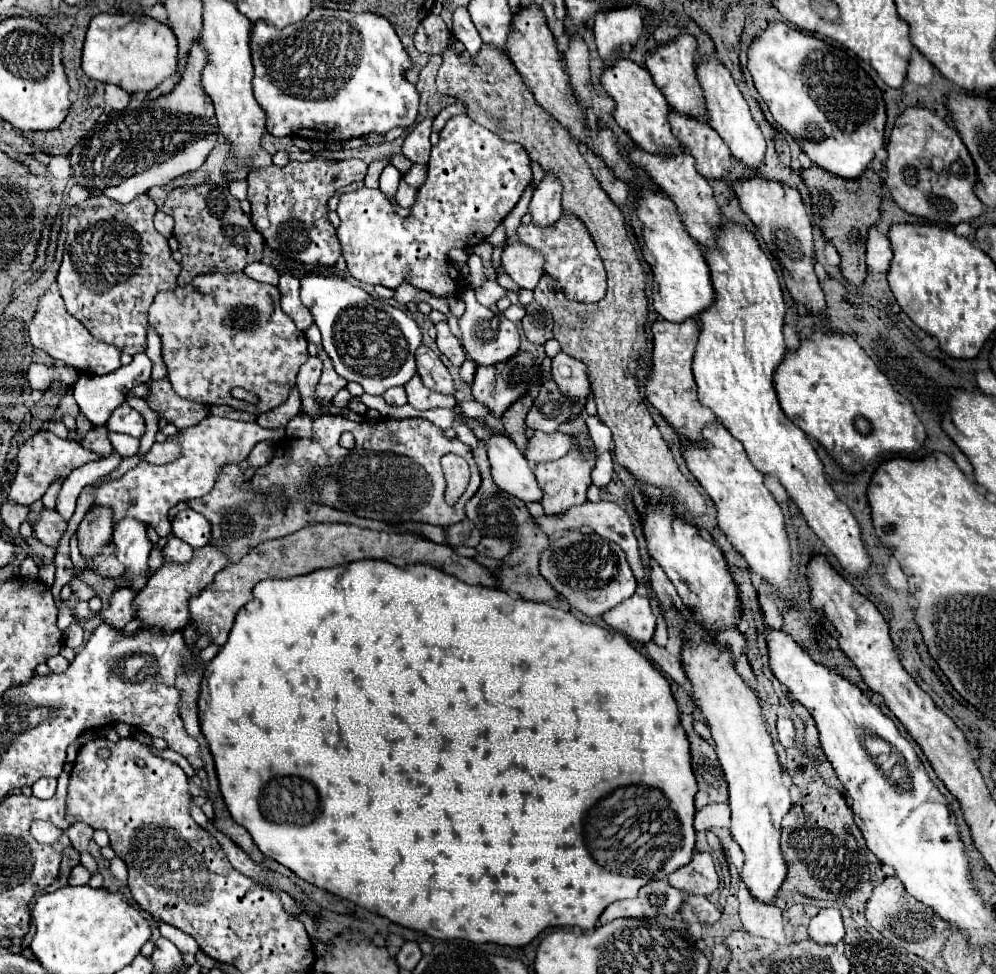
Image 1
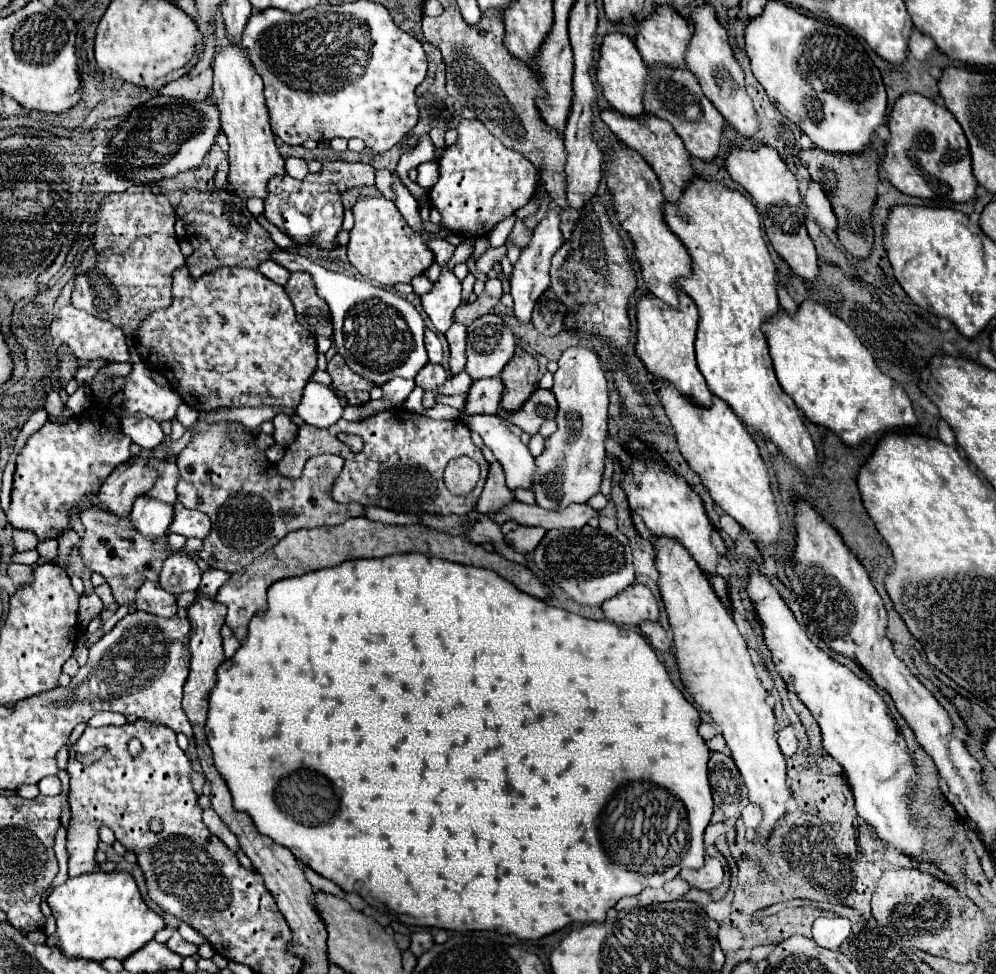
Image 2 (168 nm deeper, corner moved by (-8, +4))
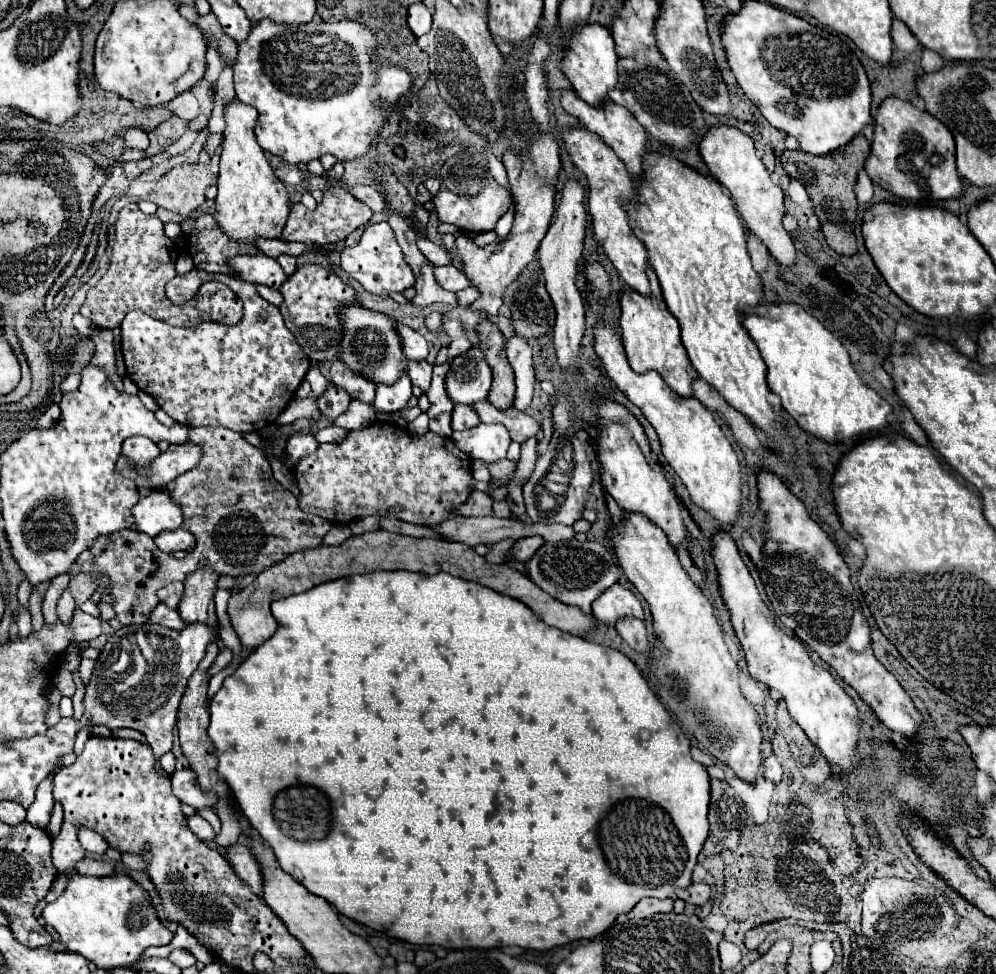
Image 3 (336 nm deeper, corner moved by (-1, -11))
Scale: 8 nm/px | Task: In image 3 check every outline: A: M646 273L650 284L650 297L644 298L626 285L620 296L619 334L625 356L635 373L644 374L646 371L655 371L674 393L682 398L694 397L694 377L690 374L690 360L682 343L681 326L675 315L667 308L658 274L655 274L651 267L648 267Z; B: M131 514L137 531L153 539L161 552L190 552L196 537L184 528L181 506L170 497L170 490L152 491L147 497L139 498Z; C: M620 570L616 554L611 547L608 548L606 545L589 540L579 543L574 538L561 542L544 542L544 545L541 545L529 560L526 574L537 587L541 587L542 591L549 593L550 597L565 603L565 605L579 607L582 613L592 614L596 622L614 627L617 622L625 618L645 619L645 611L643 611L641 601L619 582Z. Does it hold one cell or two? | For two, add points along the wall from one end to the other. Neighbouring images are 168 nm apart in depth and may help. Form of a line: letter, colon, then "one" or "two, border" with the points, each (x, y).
A: one
B: two, border (183, 526), (181, 525), (174, 530), (164, 530), (153, 539)
C: two, border (619, 583), (615, 582), (612, 584), (591, 604), (592, 613)

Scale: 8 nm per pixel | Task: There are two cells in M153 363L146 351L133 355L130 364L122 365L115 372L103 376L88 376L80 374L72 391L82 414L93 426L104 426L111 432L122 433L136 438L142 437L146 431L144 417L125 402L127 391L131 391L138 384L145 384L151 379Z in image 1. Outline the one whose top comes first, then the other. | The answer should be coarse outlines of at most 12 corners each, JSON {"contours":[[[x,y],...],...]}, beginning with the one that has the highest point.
{"contours":[[[144,351],[103,376],[80,374],[73,397],[93,426],[105,427],[127,391],[151,379]],[[125,401],[112,411],[105,428],[138,439],[144,417]]]}

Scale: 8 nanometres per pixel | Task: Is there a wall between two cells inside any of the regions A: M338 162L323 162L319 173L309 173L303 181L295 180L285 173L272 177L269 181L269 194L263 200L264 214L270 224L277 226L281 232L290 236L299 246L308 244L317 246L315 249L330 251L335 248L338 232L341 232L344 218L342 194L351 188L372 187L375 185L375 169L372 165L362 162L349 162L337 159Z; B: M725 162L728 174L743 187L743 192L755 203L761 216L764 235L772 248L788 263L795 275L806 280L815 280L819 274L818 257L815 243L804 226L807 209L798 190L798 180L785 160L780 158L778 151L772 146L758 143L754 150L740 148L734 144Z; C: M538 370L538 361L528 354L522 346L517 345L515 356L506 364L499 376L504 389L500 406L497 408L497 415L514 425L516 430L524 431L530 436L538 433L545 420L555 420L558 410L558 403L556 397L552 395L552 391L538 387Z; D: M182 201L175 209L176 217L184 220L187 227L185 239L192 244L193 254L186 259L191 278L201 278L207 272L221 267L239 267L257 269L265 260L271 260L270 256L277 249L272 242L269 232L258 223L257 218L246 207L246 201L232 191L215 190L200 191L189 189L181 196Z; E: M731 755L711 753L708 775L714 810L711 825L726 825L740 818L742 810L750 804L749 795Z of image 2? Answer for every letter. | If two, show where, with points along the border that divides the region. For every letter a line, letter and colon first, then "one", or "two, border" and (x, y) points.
A: one
B: one
C: two, border (538, 388), (513, 411), (505, 410), (499, 406)
D: one
E: one

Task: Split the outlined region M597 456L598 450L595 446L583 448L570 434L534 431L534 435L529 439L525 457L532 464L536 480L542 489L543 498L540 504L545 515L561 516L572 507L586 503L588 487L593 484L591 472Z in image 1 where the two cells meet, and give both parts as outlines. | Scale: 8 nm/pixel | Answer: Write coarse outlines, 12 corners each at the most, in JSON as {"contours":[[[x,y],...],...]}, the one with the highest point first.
{"contours":[[[534,431],[525,457],[534,466],[573,451],[593,458],[570,434]],[[573,451],[533,471],[545,515],[587,501],[595,458]]]}

